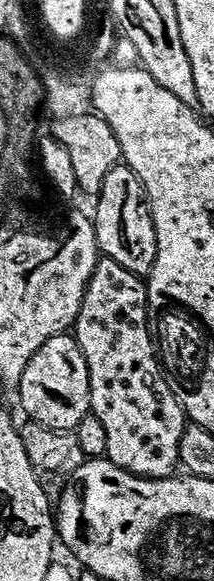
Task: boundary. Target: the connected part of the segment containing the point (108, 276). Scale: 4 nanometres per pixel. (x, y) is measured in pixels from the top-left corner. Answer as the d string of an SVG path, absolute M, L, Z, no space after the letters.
M106 256L98 260L92 276L97 279L97 293L95 297L88 293L82 301L80 314L73 325L73 337L87 359L90 412L105 427L106 454L113 465L140 477L161 480L174 476L180 466L182 439L189 420L180 392L175 391L183 385L180 370L173 367L168 373L160 358L163 349L155 339L157 321L150 304L148 284L144 278L135 276Z

